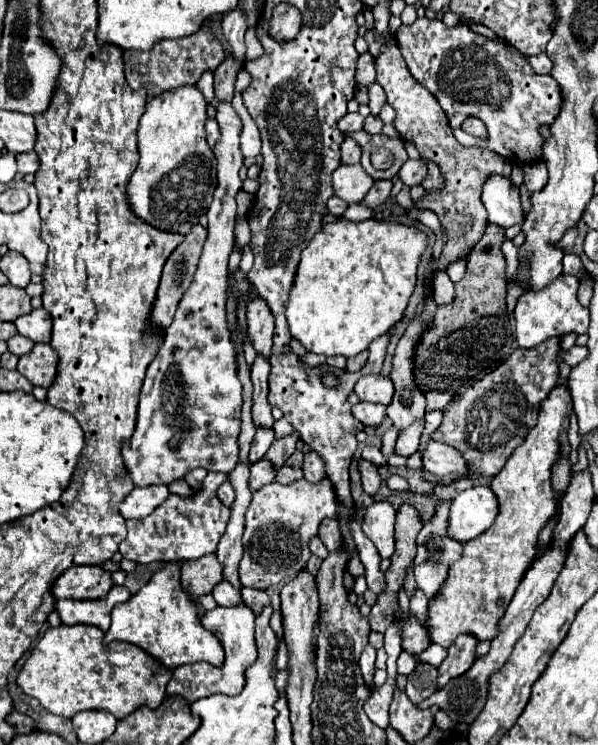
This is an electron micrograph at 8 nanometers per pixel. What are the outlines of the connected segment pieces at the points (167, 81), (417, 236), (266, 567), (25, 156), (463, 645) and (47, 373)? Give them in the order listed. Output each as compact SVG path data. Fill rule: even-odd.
M210 22L202 24L202 28L186 38L180 40L164 40L158 42L150 52L134 52L126 50L124 52L124 74L132 90L146 88L148 96L160 96L162 92L180 88L180 86L194 86L202 72L206 70L216 70L220 62L224 62L226 52L222 42L214 36L214 32L208 28Z
M338 218L332 224L326 224L314 238L310 246L304 248L298 274L294 276L294 288L286 302L286 318L290 334L298 340L308 352L324 356L356 356L370 346L372 340L386 334L404 314L404 308L416 288L416 268L420 256L426 248L426 234L404 224L382 222L382 220L364 220L348 222Z
M302 478L288 486L270 482L256 490L246 512L246 528L242 536L244 554L238 564L242 586L266 590L292 580L298 572L302 572L310 558L308 542L318 534L318 526L326 516L338 518L338 500L328 478L316 484Z
M36 152L16 154L16 160L18 160L18 172L20 174L34 174L38 170L38 156L36 156Z
M462 634L456 638L456 642L448 648L446 660L438 666L438 688L446 686L452 678L464 674L472 664L474 664L474 650L476 650L478 640L472 638L470 634Z
M34 344L34 348L20 358L18 372L28 378L32 386L50 388L56 376L58 354L48 344Z

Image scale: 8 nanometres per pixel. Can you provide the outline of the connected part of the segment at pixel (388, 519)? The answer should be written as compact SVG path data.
M384 500L372 502L366 508L362 520L362 532L374 542L382 558L390 558L394 554L394 522L396 522L396 512Z

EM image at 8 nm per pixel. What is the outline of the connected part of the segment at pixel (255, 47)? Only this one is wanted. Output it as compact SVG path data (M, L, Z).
M250 28L246 32L246 60L252 60L252 58L256 60L260 54L262 54L262 44L258 42L254 28Z

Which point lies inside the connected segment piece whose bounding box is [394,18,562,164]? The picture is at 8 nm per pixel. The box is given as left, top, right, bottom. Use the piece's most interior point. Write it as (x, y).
(470, 75)

